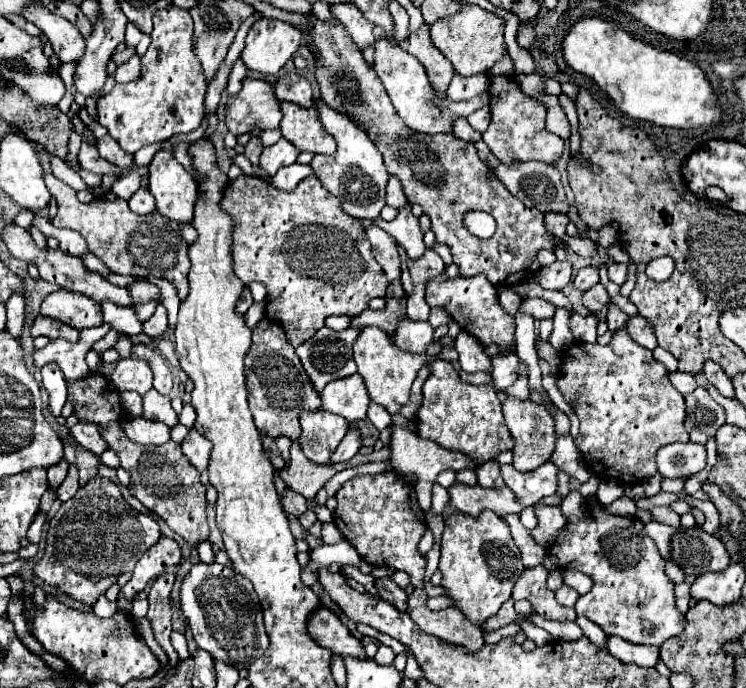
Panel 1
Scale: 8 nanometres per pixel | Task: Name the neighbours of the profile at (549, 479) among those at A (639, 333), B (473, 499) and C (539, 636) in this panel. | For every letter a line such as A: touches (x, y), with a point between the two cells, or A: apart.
A: apart
B: touches (515, 495)
C: apart

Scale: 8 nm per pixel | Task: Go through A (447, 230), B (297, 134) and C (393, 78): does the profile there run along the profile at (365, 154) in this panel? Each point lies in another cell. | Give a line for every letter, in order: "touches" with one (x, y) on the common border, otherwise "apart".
A: touches (361, 129)
B: touches (327, 133)
C: apart

